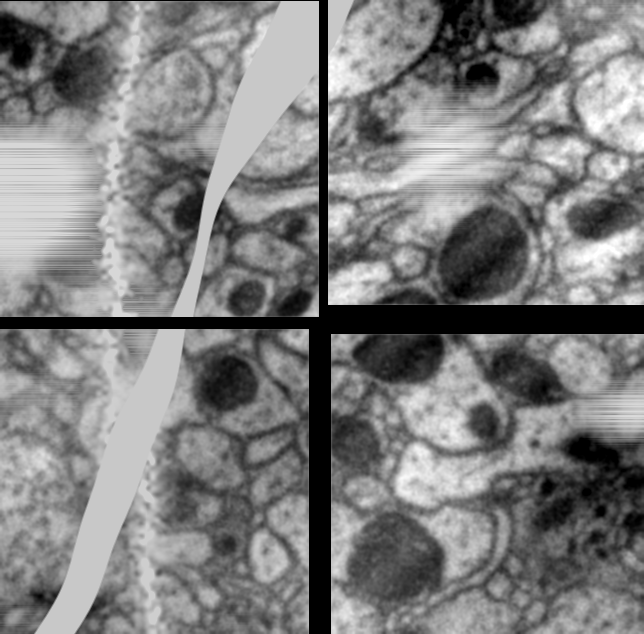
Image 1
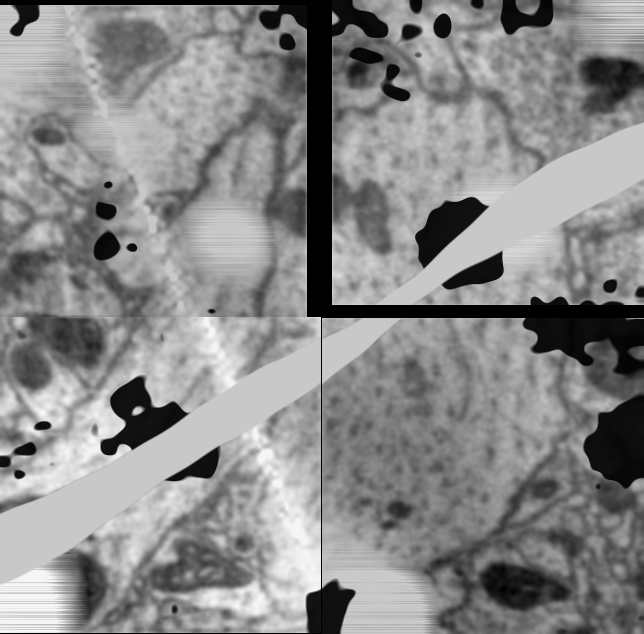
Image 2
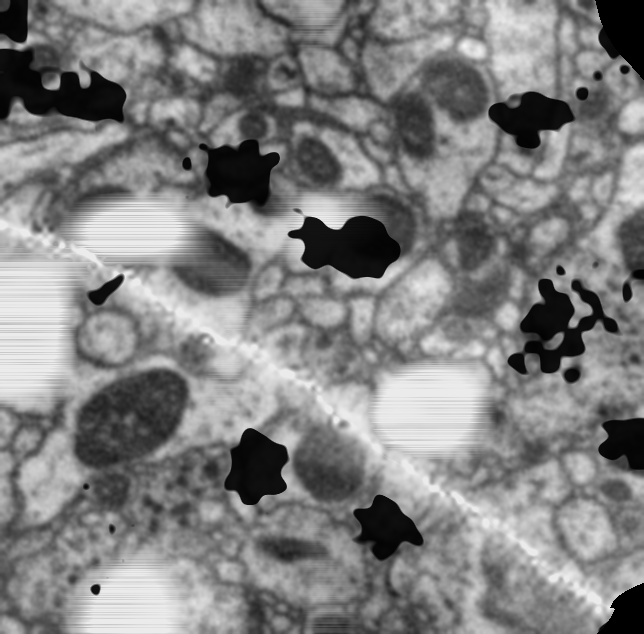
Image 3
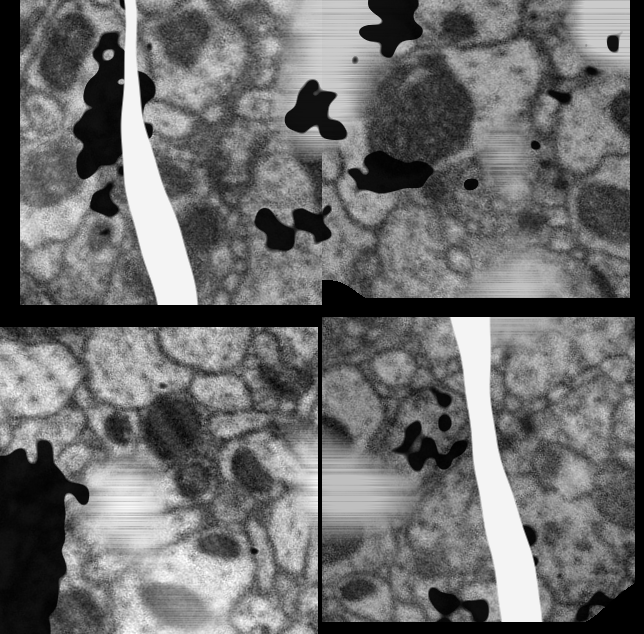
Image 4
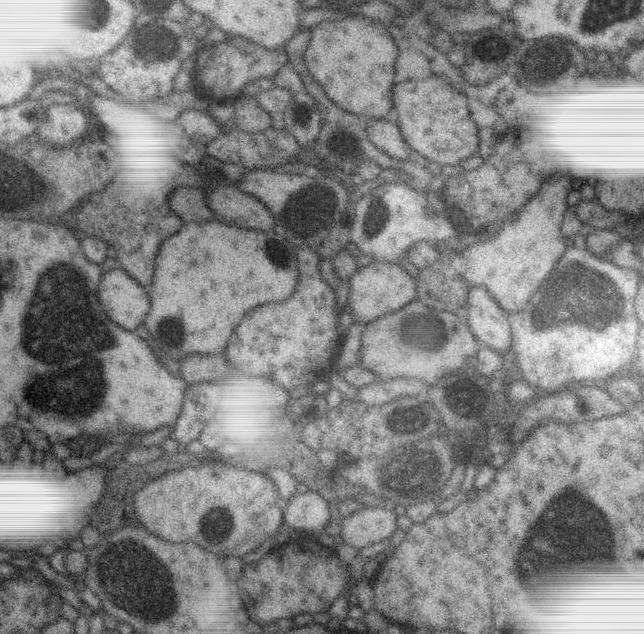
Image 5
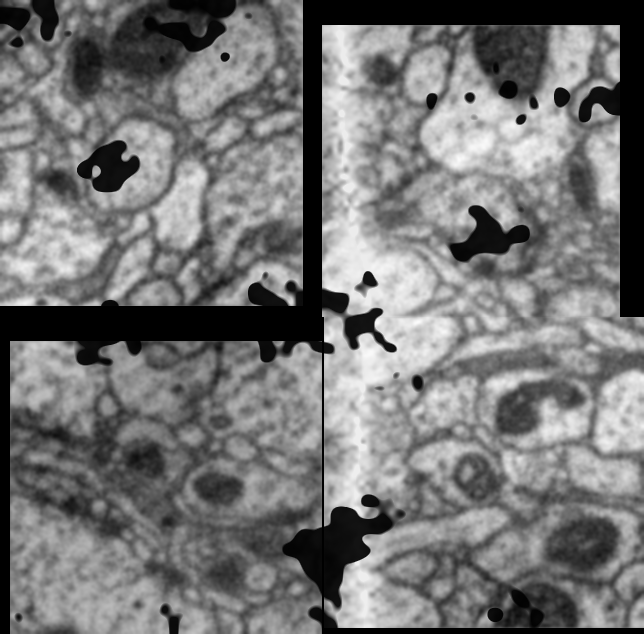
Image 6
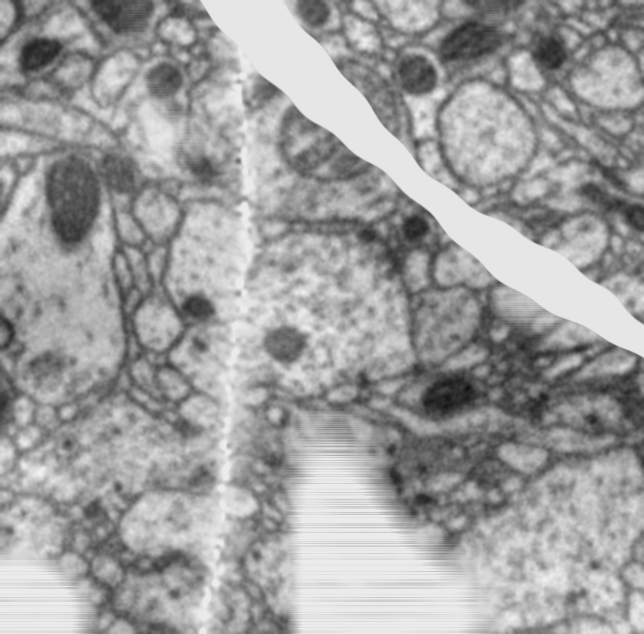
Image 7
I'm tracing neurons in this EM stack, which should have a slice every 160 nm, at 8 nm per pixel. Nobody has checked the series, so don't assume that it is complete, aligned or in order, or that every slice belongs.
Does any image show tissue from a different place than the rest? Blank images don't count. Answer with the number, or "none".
2

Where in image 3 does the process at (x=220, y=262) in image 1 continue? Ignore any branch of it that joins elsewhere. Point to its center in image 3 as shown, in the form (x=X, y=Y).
(x=355, y=113)

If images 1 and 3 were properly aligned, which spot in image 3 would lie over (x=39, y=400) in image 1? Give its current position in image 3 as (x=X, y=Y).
(x=532, y=222)

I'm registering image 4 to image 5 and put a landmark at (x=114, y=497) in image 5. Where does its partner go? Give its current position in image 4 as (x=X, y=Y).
(x=541, y=176)

